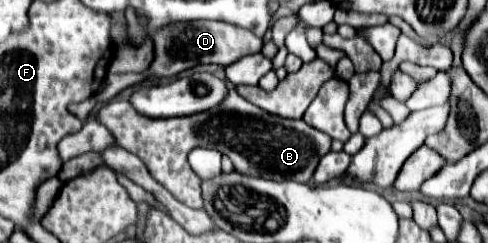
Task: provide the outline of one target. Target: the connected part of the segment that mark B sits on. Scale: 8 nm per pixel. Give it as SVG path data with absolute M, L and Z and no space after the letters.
M228 83L226 99L202 113L170 119L150 119L138 115L128 101L112 99L96 111L96 121L102 123L114 135L114 141L120 147L138 155L148 167L150 175L164 189L168 189L180 203L192 209L204 207L200 179L186 163L188 153L196 147L208 147L220 151L222 155L228 155L234 163L234 169L246 171L248 177L262 177L272 181L292 179L298 183L308 183L322 155L330 151L332 141L328 135L314 131L302 119L284 119L274 115L272 121L270 113L242 99L232 83Z

